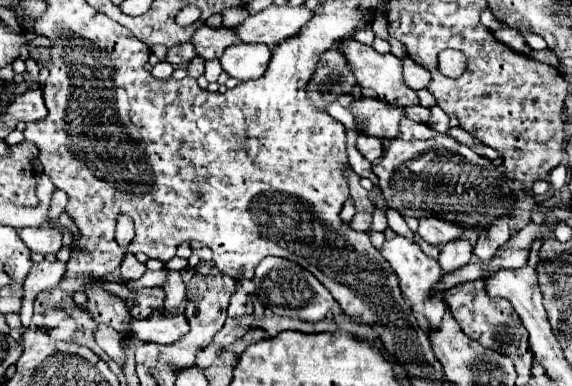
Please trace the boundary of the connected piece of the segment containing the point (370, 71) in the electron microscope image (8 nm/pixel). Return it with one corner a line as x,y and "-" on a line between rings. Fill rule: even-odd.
344,40
340,42
340,52
344,54
356,82
362,88
372,88
380,100
386,100
388,104
398,104
398,106
416,106
418,104
418,96
414,90
410,90
404,80
402,80
402,60
392,56
392,54
378,54
374,52
370,46
358,42
358,40

